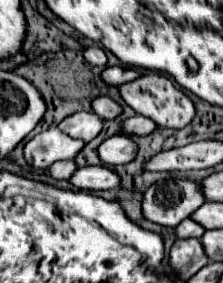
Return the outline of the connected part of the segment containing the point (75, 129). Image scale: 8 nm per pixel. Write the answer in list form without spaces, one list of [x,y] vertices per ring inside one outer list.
[[[79,111],[79,113],[73,113],[69,115],[67,119],[63,119],[61,125],[57,125],[63,133],[75,137],[75,139],[83,139],[85,143],[89,143],[91,139],[95,139],[101,129],[103,129],[103,121],[93,113],[85,113],[85,111]]]

